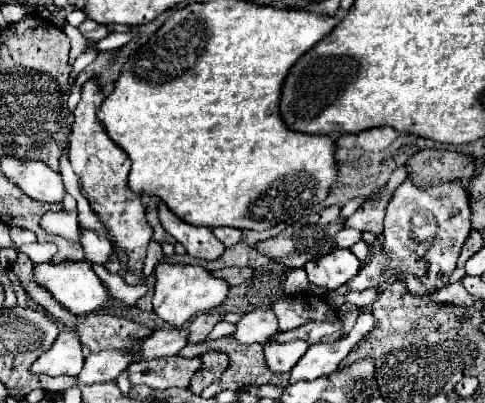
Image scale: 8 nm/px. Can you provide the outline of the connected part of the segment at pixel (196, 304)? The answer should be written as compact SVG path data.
M161 263L155 267L155 289L153 289L153 311L155 315L175 329L181 329L191 317L207 313L221 305L229 293L229 285L223 279L215 279L207 269L195 265L171 265Z

